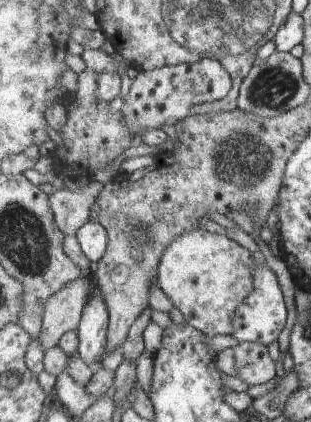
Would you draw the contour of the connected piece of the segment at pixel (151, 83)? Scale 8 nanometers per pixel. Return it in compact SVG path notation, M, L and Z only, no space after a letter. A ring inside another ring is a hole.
M216 58L197 61L196 64L181 63L156 69L139 70L131 89L123 99L121 112L133 135L146 135L150 130L164 126L177 128L192 116L192 108L202 104L216 103L230 94L233 88L231 75Z

